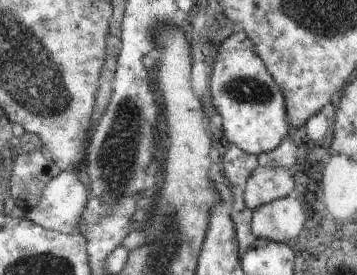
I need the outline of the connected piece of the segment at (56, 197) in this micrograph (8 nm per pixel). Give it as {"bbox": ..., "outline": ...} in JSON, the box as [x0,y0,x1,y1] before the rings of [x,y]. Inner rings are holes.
{"bbox":[23,171,88,235],"outline":[[[60,171],[47,182],[39,203],[23,215],[46,230],[74,235],[78,232],[77,228],[83,223],[81,214],[88,198],[87,191],[88,188],[78,179],[75,172]]]}

